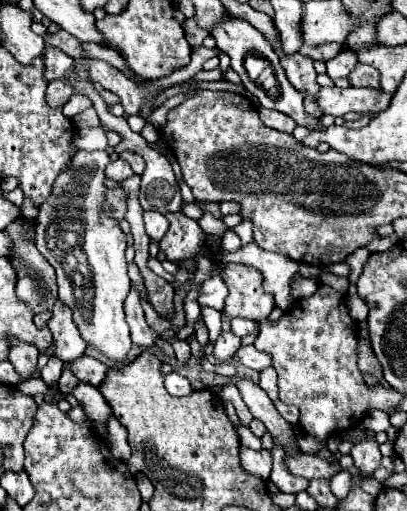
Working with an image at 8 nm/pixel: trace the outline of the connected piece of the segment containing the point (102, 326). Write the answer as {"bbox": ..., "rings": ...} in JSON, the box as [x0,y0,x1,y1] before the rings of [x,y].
{"bbox":[35,150,131,362],"rings":[[[79,150],[69,160],[65,172],[55,178],[51,196],[39,206],[35,246],[55,268],[59,300],[73,310],[83,340],[109,360],[123,362],[131,348],[129,326],[123,316],[123,300],[131,280],[125,262],[125,234],[105,204],[105,166],[109,160],[105,150]]]}

